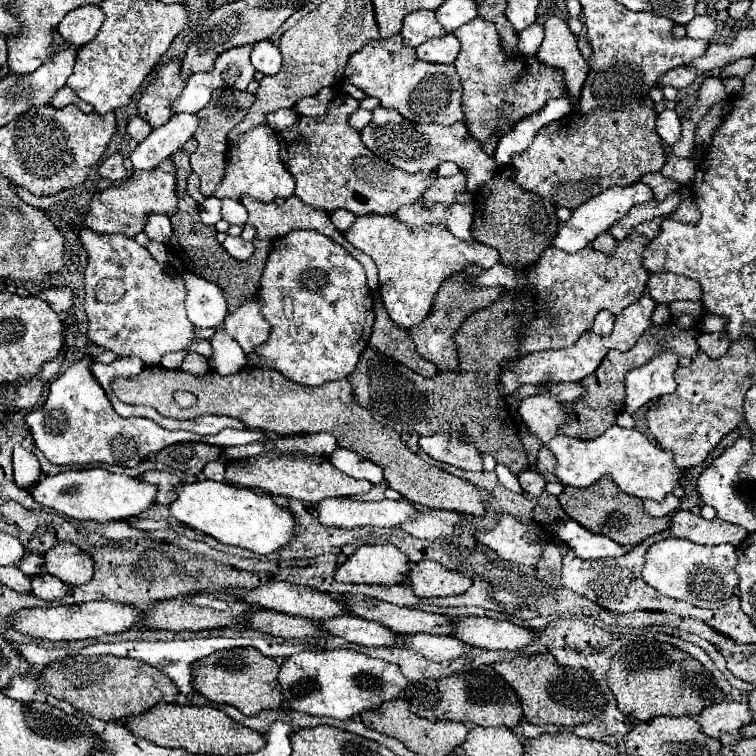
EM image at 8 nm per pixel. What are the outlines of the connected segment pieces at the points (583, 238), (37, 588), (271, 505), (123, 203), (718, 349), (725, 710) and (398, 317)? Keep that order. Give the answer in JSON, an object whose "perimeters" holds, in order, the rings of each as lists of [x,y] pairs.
{"perimeters":[[[[635,182],[635,184],[631,184],[631,186],[613,186],[613,188],[605,190],[605,192],[601,192],[599,196],[589,198],[589,200],[583,202],[579,208],[575,208],[575,210],[571,212],[571,218],[569,218],[567,222],[559,224],[559,232],[557,232],[555,240],[553,240],[553,246],[559,248],[559,250],[565,250],[565,252],[579,252],[581,248],[589,246],[591,240],[593,240],[599,232],[609,230],[609,226],[611,226],[615,220],[623,218],[623,216],[629,212],[631,206],[643,204],[643,202],[647,202],[647,200],[651,200],[651,198],[653,198],[653,196],[651,196],[651,190],[649,190],[645,184],[641,184],[641,182]]],[[[41,572],[37,576],[31,576],[31,594],[41,600],[61,600],[69,586],[47,572]]],[[[215,480],[177,486],[177,500],[171,504],[171,514],[185,526],[209,534],[223,544],[233,544],[265,556],[289,544],[295,538],[297,528],[297,520],[291,508],[275,504],[271,494],[259,494],[251,488]]],[[[167,158],[159,166],[151,168],[149,172],[131,170],[129,180],[125,180],[123,184],[97,192],[91,200],[91,210],[85,218],[85,224],[97,234],[123,234],[123,236],[135,238],[139,232],[143,232],[147,218],[151,214],[165,214],[165,216],[175,214],[177,200],[179,200],[177,174],[173,170],[173,158]]],[[[717,332],[717,334],[701,334],[697,338],[699,350],[703,350],[709,358],[719,358],[723,356],[729,346],[731,346],[731,338],[725,332]]],[[[721,702],[721,704],[713,704],[713,706],[707,706],[705,710],[701,710],[701,714],[695,716],[695,720],[699,722],[703,734],[707,734],[711,738],[719,738],[721,734],[735,732],[743,724],[749,724],[751,712],[749,712],[747,704]]],[[[393,214],[361,216],[343,234],[355,248],[369,254],[377,264],[379,294],[383,306],[389,318],[405,330],[421,324],[429,316],[439,288],[453,274],[463,272],[473,264],[487,270],[499,262],[499,252],[495,248],[489,248],[475,240],[465,242],[453,238],[445,224],[423,224],[421,228],[409,228]]]]}

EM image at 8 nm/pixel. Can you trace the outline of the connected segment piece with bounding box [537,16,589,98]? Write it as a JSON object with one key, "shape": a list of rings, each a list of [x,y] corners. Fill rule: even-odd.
{"shape":[[[551,16],[545,22],[545,40],[537,50],[537,58],[543,64],[557,66],[565,72],[567,94],[579,98],[581,86],[587,78],[589,64],[579,52],[579,36],[571,32],[567,20],[559,16]]]}

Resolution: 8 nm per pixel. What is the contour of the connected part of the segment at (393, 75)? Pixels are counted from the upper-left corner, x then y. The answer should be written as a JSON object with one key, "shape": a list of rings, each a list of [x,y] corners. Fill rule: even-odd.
{"shape":[[[395,34],[387,40],[369,40],[349,58],[345,68],[345,82],[355,84],[367,96],[377,96],[381,106],[395,108],[411,122],[437,122],[441,126],[451,126],[463,120],[461,82],[455,66],[419,60],[415,48],[403,44],[401,34]]]}

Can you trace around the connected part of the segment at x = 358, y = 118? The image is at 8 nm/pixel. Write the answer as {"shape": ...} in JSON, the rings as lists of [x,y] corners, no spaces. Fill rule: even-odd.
{"shape":[[[359,108],[359,110],[355,112],[355,114],[351,114],[351,118],[349,118],[349,124],[351,124],[353,128],[361,130],[361,128],[365,128],[365,126],[369,124],[371,116],[373,116],[373,112],[371,112],[371,110],[365,110],[365,108]]]}

